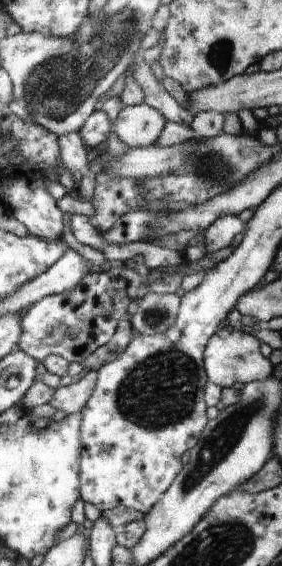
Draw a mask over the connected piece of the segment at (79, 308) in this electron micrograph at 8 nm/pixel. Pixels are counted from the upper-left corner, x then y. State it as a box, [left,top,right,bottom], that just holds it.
[19,265,141,363]

